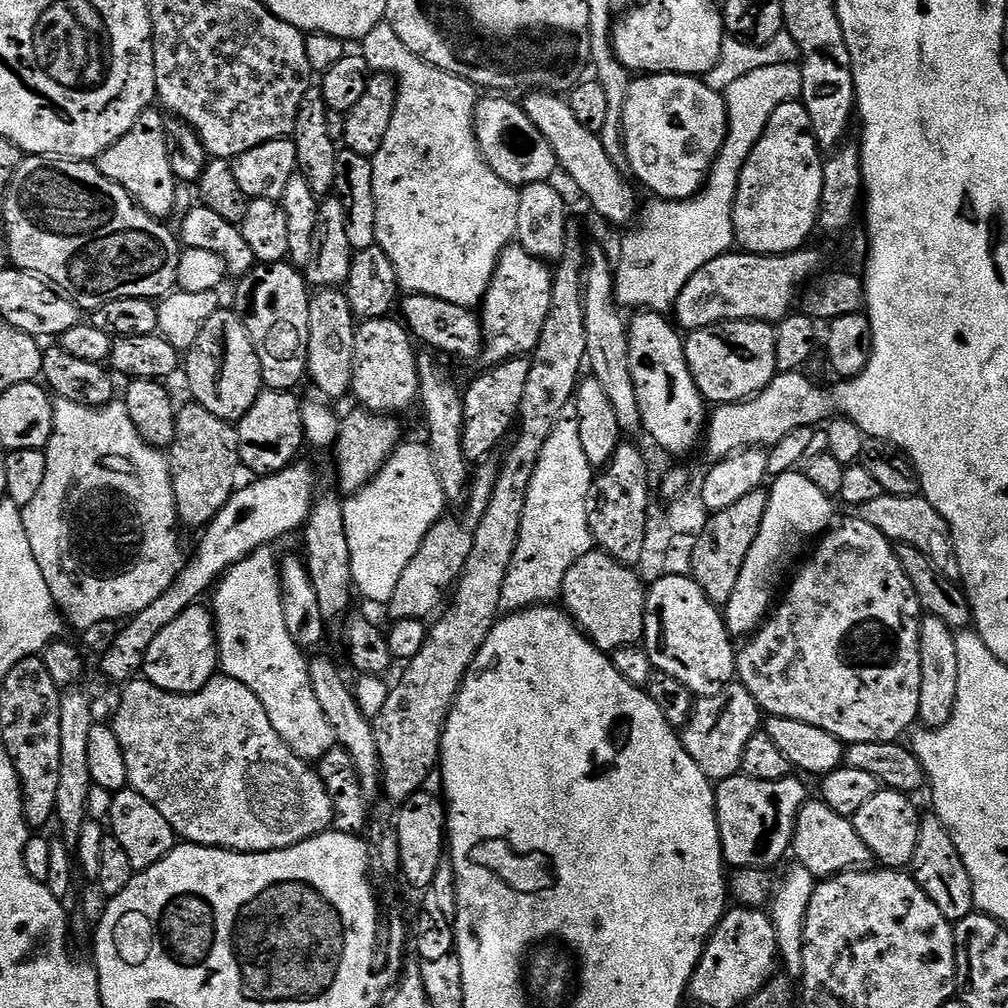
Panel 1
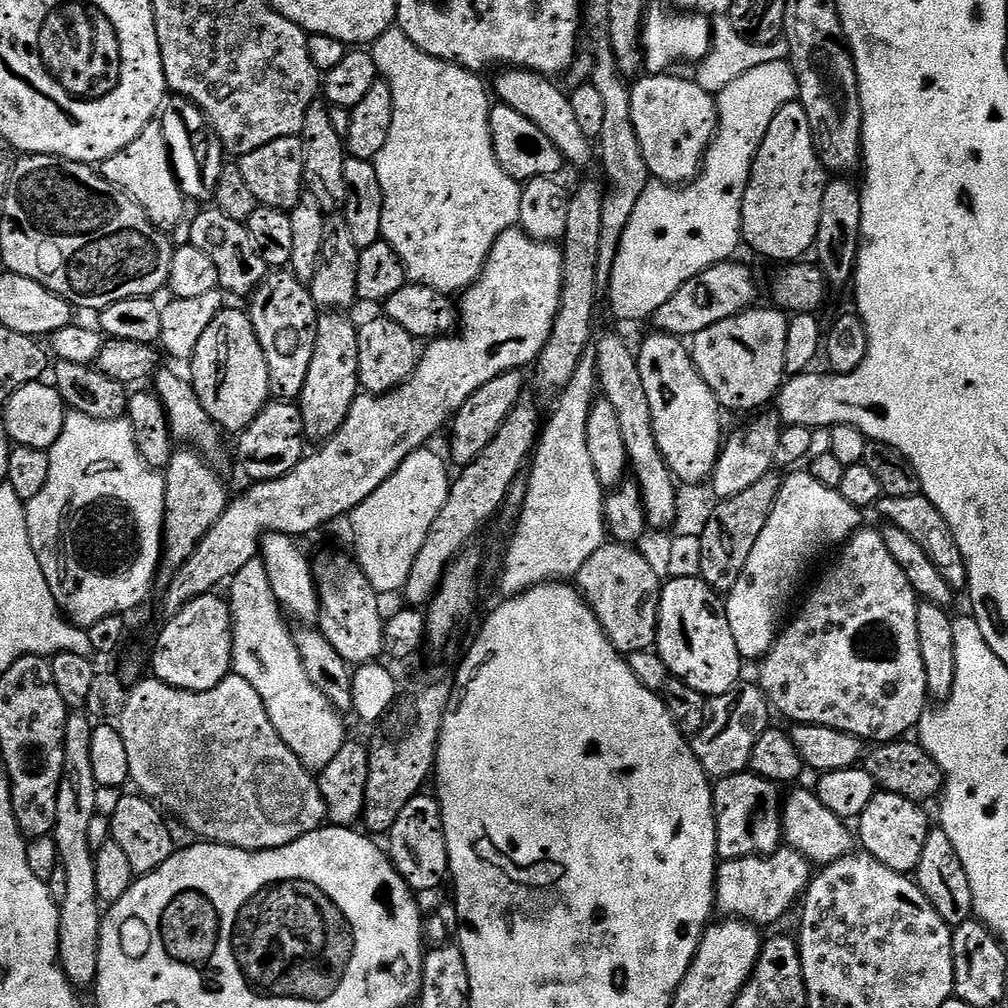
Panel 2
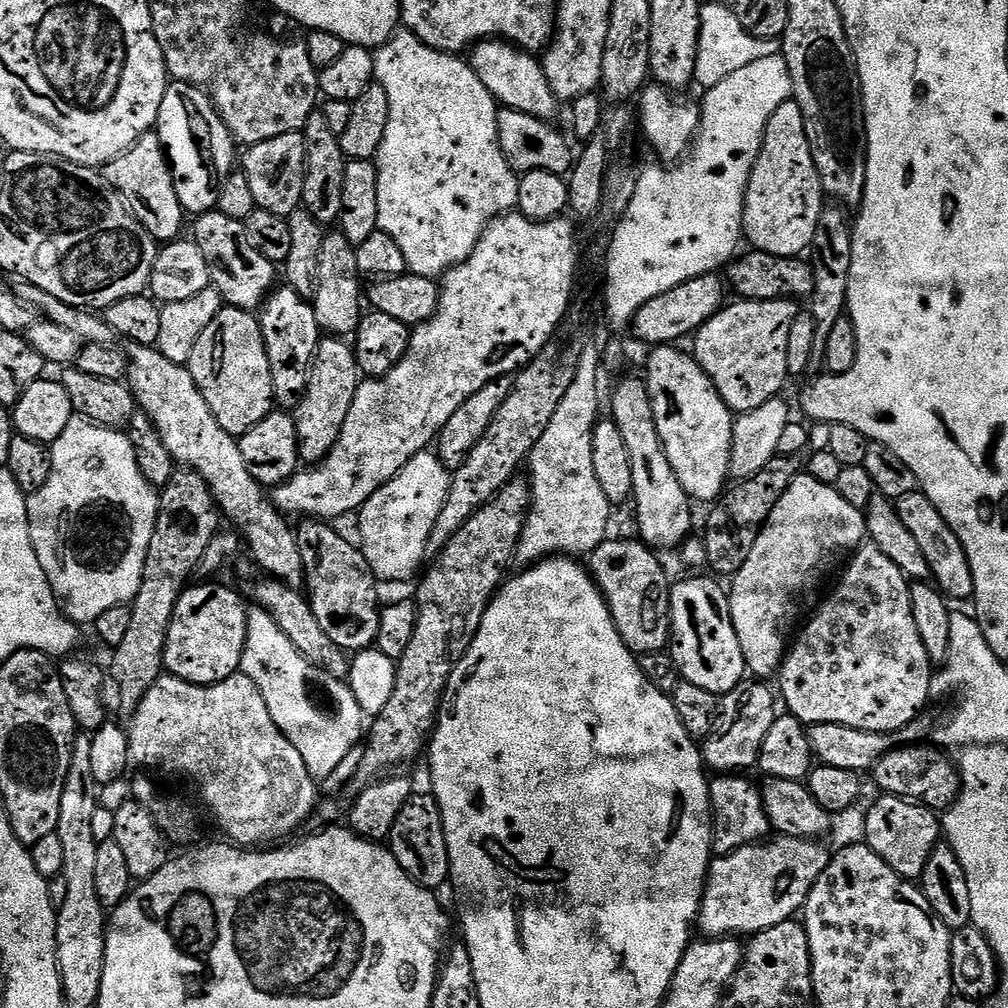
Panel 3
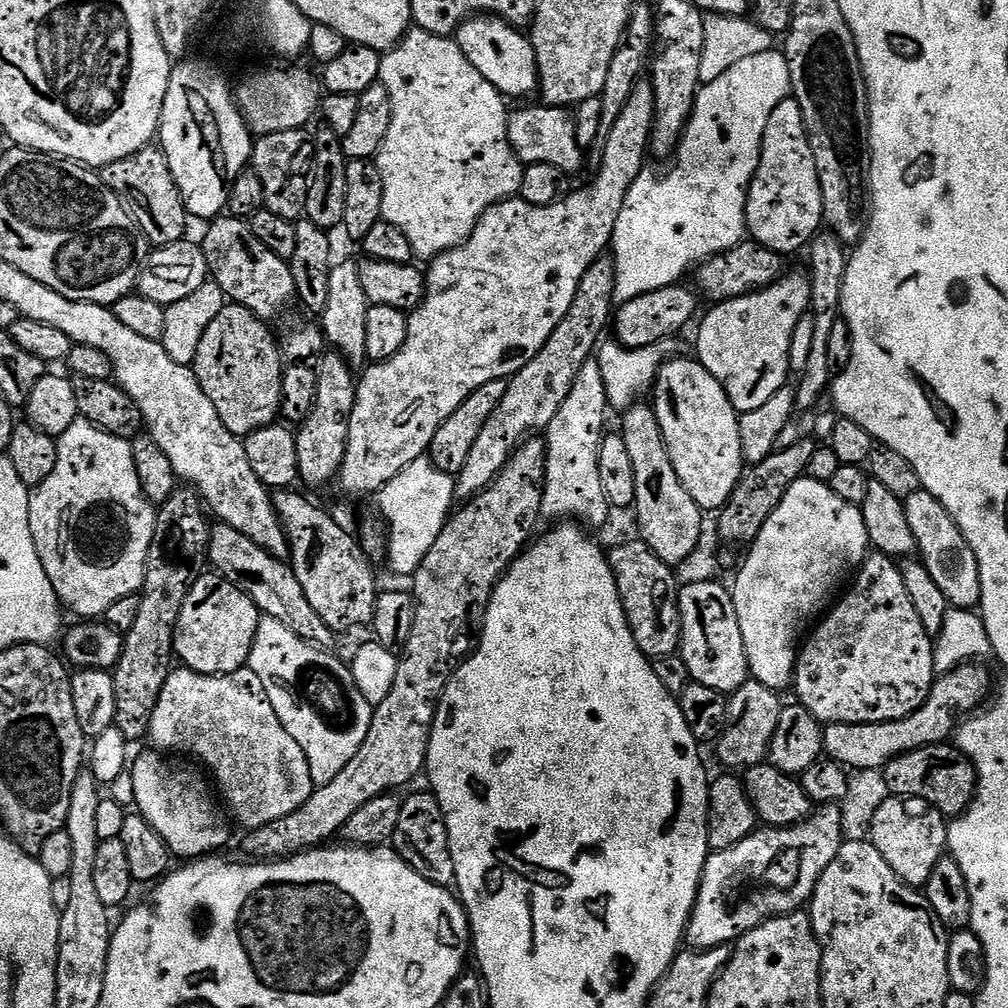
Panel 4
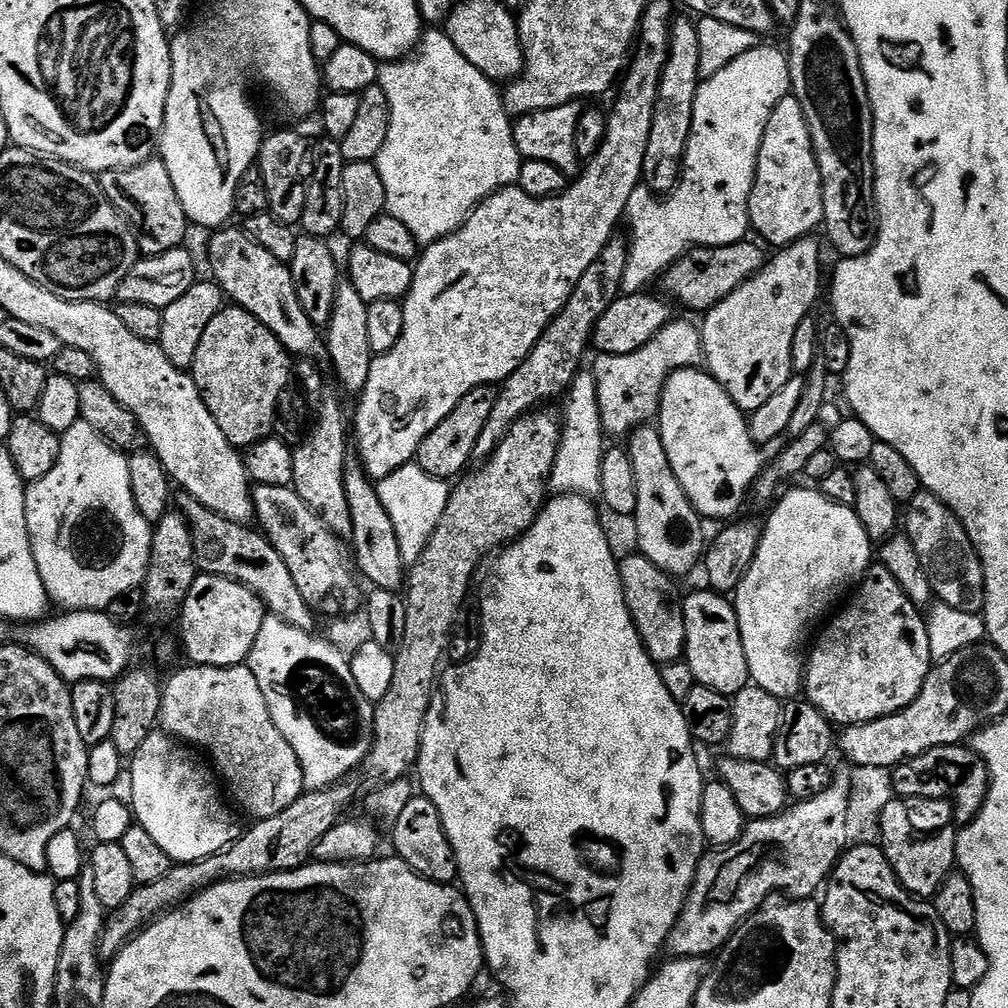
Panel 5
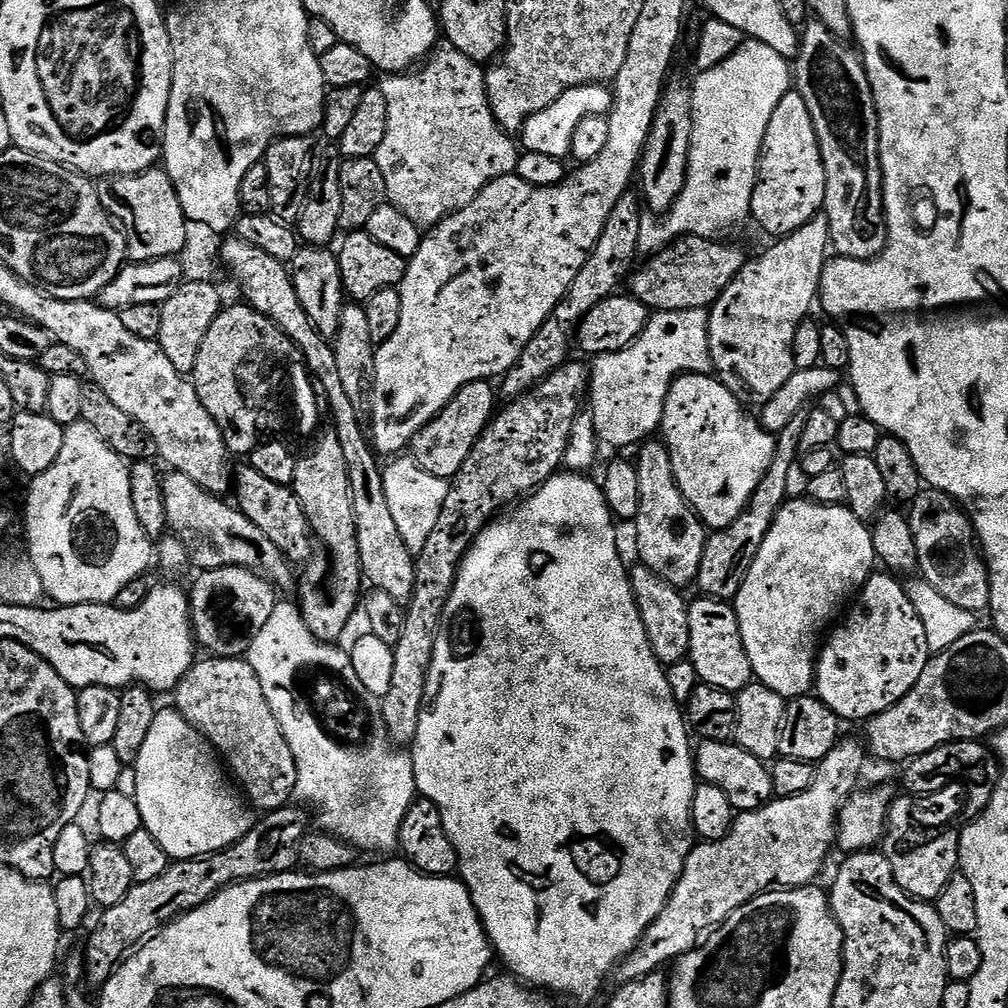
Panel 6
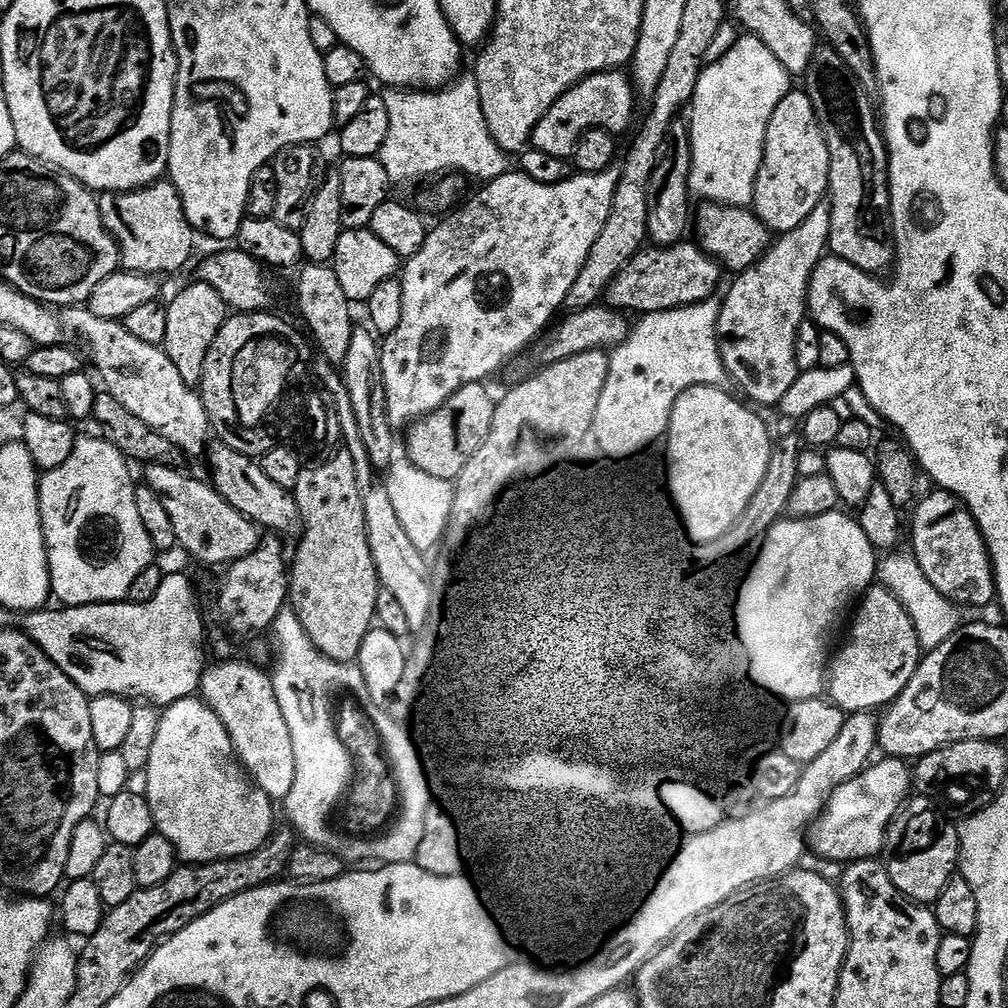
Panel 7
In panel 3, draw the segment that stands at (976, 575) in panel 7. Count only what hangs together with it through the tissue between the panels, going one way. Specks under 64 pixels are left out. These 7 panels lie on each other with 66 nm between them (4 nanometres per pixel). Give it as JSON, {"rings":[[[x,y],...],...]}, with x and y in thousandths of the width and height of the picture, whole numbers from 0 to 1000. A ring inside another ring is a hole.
{"rings":[[[912,486],[907,490],[899,490],[899,494],[888,497],[888,502],[891,506],[891,514],[895,514],[899,526],[903,526],[903,531],[911,537],[915,550],[919,550],[919,558],[923,558],[925,566],[924,574],[929,582],[941,596],[963,596],[968,586],[966,585],[966,569],[962,569],[962,558],[958,554],[958,546],[954,546],[954,538],[950,538],[950,530],[942,526],[931,502],[927,502],[927,498],[923,498],[923,494],[919,494]]]}

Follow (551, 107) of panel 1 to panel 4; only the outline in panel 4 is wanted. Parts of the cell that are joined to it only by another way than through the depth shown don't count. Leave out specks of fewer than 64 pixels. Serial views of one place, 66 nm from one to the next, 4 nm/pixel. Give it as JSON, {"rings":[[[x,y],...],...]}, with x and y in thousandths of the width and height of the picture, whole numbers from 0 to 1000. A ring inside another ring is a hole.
{"rings":[[[473,14],[456,23],[450,39],[458,54],[466,58],[466,65],[496,90],[497,95],[524,95],[533,90],[536,74],[527,39],[517,29],[502,23],[496,16]]]}

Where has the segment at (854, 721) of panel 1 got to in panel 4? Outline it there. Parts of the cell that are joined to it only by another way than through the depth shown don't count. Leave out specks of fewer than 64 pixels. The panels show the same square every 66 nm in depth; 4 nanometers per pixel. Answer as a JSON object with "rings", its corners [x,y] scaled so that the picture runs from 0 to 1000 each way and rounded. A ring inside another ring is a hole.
{"rings":[[[866,547],[853,561],[844,579],[845,584],[841,588],[838,586],[820,604],[819,610],[805,624],[793,644],[788,668],[789,693],[817,720],[898,714],[915,700],[915,696],[919,696],[930,670],[926,632],[919,629],[912,616],[903,589],[899,589],[892,559],[886,553]]]}

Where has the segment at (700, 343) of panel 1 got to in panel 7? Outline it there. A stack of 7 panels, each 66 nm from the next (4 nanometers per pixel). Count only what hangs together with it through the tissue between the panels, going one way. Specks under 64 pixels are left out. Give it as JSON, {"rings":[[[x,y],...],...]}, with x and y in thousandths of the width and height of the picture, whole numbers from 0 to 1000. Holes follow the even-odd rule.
{"rings":[[[815,200],[808,204],[808,208],[800,212],[800,220],[796,220],[796,224],[777,231],[771,237],[774,239],[771,242],[769,239],[751,262],[746,262],[729,275],[730,279],[723,284],[722,291],[716,294],[714,314],[711,317],[715,353],[725,376],[730,381],[734,380],[737,387],[754,401],[773,402],[774,397],[780,395],[784,383],[788,383],[794,374],[795,367],[790,358],[790,336],[796,319],[803,313],[802,285],[806,273],[822,249],[824,215],[824,201]]]}

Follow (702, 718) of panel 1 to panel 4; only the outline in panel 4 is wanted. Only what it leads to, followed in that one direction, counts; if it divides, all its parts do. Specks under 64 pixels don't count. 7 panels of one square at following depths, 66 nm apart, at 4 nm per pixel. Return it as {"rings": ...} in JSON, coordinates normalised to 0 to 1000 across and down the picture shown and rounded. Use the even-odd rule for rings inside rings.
{"rings":[[[743,674],[732,686],[725,688],[718,706],[718,719],[711,731],[710,748],[724,764],[737,764],[761,753],[762,740],[772,720],[777,702],[771,686]]]}

